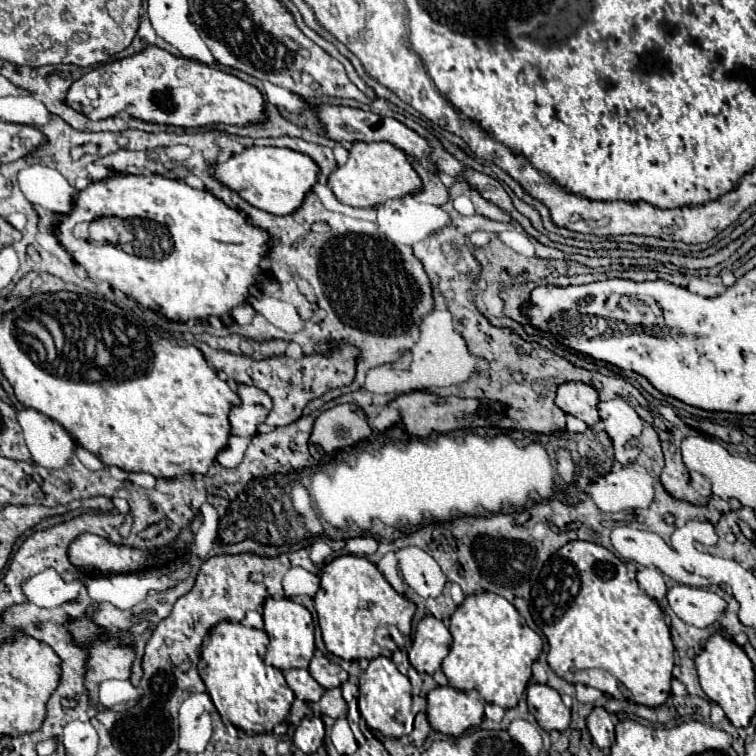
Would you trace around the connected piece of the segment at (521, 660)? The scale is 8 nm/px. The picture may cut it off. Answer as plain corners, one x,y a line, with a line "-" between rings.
484,591
480,595
468,595
464,603
456,609
456,613
450,617
450,633
454,641
450,653
442,661
442,671
448,677
450,687
460,691
476,689
486,703
500,705
502,709
516,707
532,677
532,663
538,659
542,651
542,639
524,623
516,607
496,593

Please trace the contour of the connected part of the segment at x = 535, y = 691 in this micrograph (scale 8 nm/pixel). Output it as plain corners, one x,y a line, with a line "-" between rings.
528,685
528,707
544,731
564,731
570,725
570,709
562,703
558,691
548,685

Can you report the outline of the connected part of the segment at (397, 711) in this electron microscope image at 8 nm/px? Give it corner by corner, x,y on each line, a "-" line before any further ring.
376,657
376,659
372,659
370,665
368,665
368,669
360,675
358,688
358,707
360,715
362,715
362,719
366,721
366,725
368,725
370,729
380,731
382,735
394,737
394,739
400,739
402,735
410,735
413,730
415,717
411,711
412,685
410,681
408,681
408,677
402,675
390,659
386,659
386,657

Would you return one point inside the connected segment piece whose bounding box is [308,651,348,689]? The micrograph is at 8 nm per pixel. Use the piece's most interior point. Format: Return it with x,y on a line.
329,675

